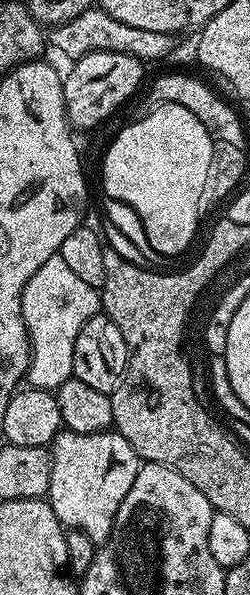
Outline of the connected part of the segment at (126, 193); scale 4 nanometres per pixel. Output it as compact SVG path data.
M157 103L154 111L146 113L142 119L137 119L134 123L129 123L117 136L113 139L113 144L105 151L105 164L101 167L101 183L105 186L104 194L115 201L126 203L139 215L139 219L143 223L143 229L146 230L147 240L151 243L152 249L158 251L159 254L172 257L180 251L185 251L193 243L193 238L197 235L197 218L201 215L203 204L203 185L207 181L207 168L211 165L211 153L213 152L213 144L215 142L208 129L203 125L203 121L199 121L199 117L195 117L195 113L190 113L188 109L183 109L183 105L171 105L170 103Z

